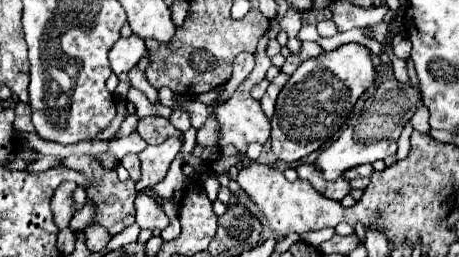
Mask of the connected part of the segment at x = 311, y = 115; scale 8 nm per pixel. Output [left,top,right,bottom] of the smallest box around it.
[271,44,375,164]

